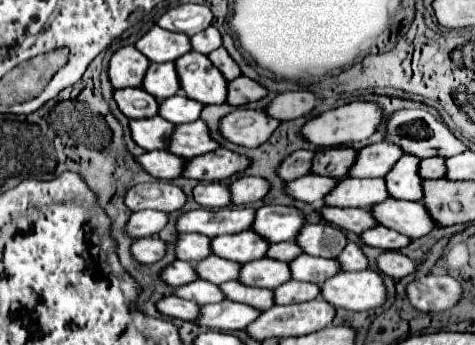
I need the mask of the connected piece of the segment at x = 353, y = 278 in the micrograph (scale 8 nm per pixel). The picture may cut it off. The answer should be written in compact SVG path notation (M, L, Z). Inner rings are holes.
M339 272L321 284L321 296L335 308L373 310L385 302L385 286L379 272Z

